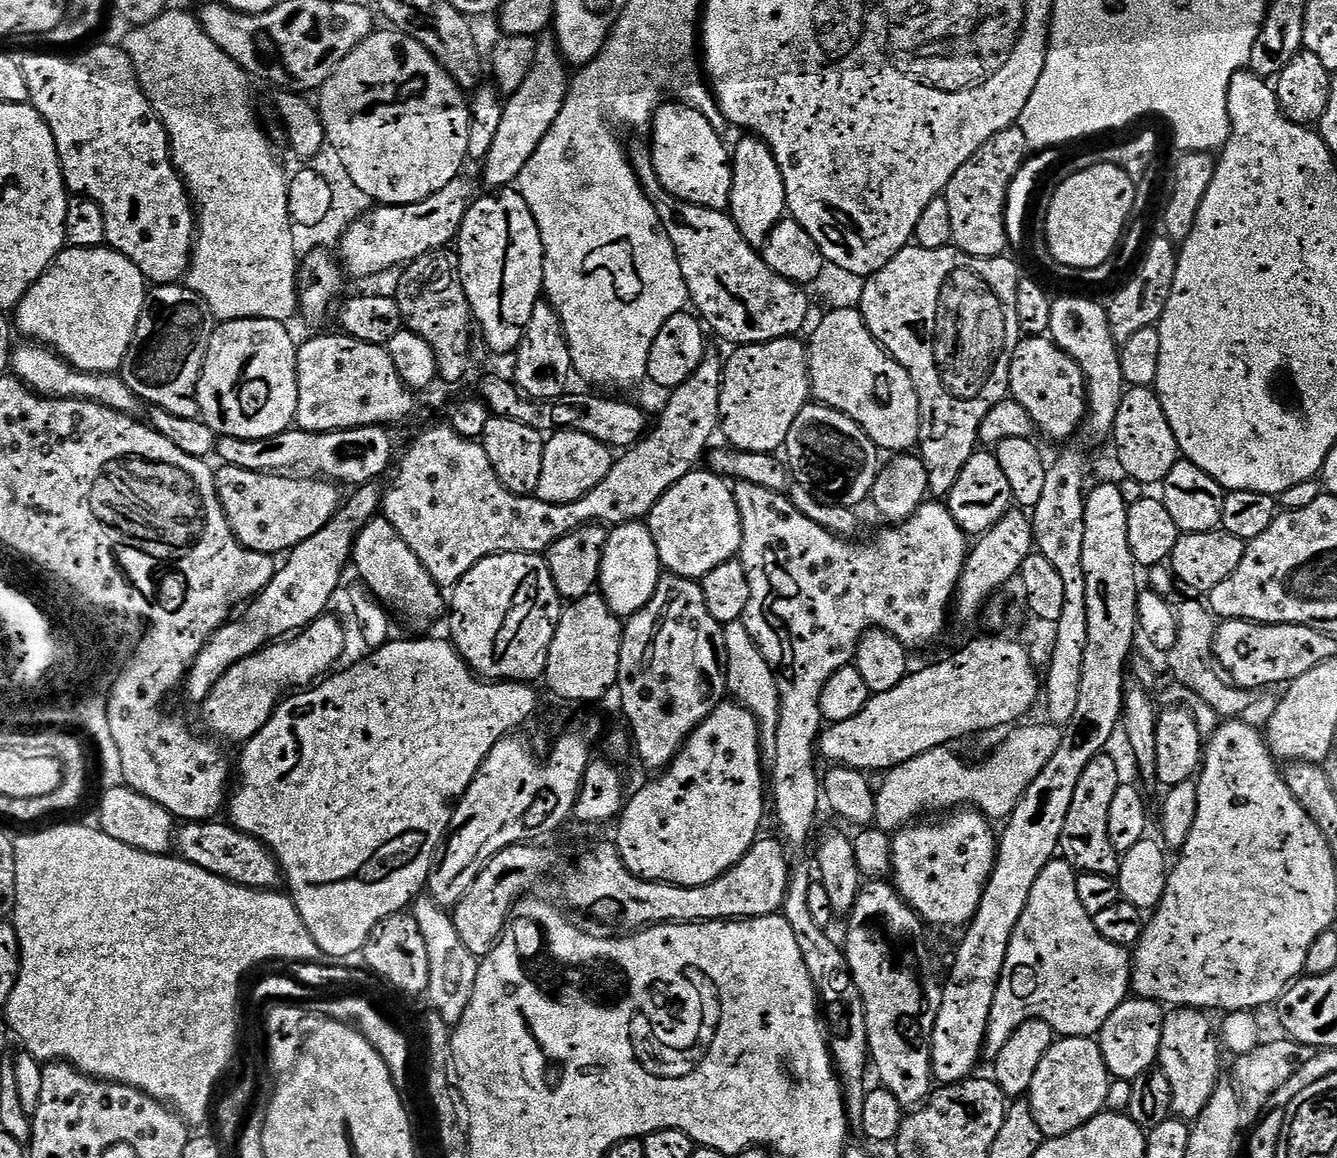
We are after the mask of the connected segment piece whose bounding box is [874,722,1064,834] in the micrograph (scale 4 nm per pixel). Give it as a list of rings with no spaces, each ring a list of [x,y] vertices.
[[[1051,722],[1028,723],[1013,727],[1009,731],[1013,732],[997,746],[996,756],[981,764],[967,764],[952,750],[935,748],[926,754],[918,754],[918,758],[910,758],[910,762],[899,764],[897,768],[888,769],[883,777],[884,785],[875,789],[875,827],[892,834],[923,817],[920,816],[923,812],[940,812],[943,808],[956,810],[961,806],[975,806],[993,821],[1007,821],[1030,782],[1042,774],[1042,766],[1058,754],[1064,737],[1063,731]]]

